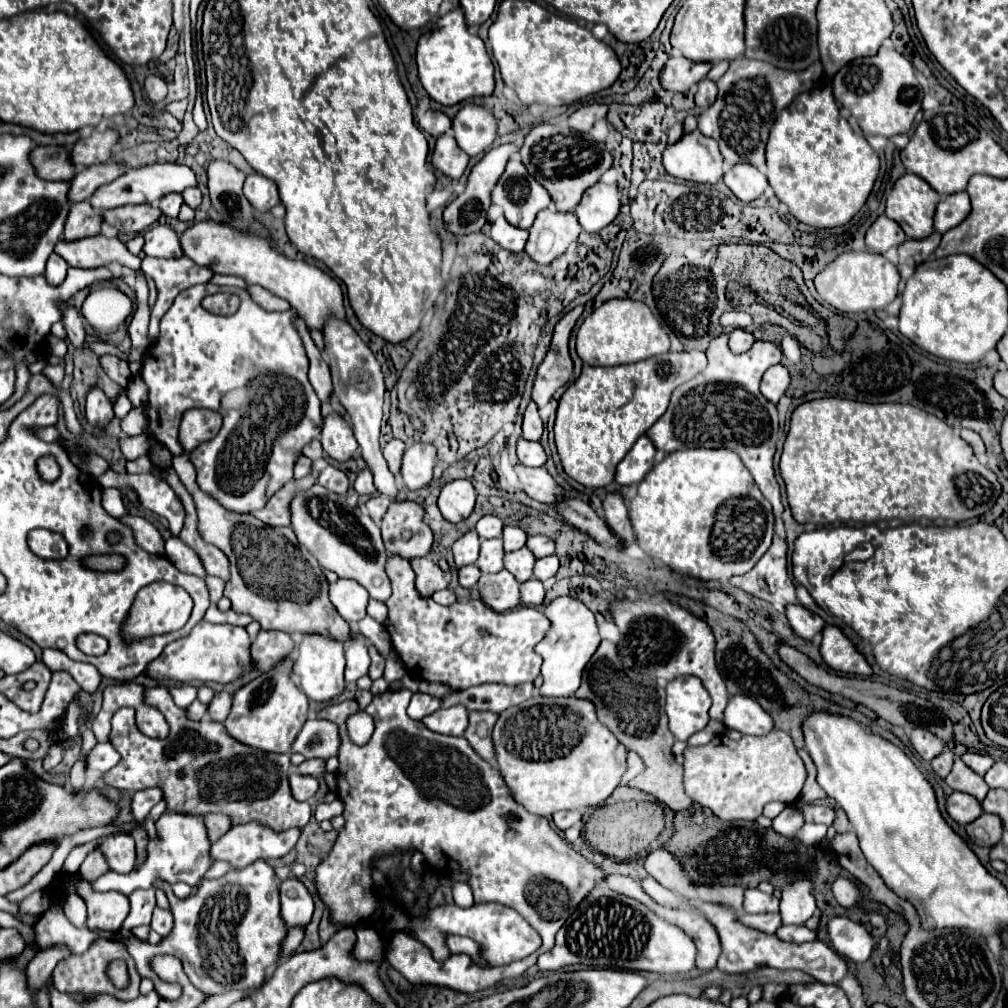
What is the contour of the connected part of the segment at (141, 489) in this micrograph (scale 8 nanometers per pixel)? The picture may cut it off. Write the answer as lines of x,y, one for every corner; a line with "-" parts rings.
113,470
105,472
101,478
99,478
99,484
101,486
115,486
115,488
133,488
137,494
139,494
139,500
141,504
155,512
155,514
161,514
169,520
169,530
171,534
179,534
181,528
183,528
183,520
185,520
185,510
183,510
183,504
179,500
179,496
173,492
173,488
161,480
161,478
155,478
153,474
115,474

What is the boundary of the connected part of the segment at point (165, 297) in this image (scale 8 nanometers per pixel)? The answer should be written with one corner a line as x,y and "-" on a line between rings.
145,256
141,270
157,284
157,301
151,310
149,322
149,342
155,344
155,338
159,338
159,320
172,305
175,296
195,284
209,282
213,272
209,268
197,266
187,256
181,256
177,260

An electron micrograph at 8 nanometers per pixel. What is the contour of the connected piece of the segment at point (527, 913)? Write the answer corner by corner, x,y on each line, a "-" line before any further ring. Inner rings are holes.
385,692
373,696
371,704
365,708
369,716
375,720
375,732
365,746
357,746
349,740
347,734
347,718
359,712
359,704
355,700
345,700
337,704
329,704
317,712
319,718
331,720
339,726
341,732
341,750
339,750
339,770
337,770
337,794
345,804
345,828
339,832
335,846
329,852
329,858
317,868
317,888
325,904
331,908
331,916
337,924
356,926
366,923
377,908
378,898
372,882
371,872
375,860
381,856
391,856
397,850
419,850
429,866
436,871
447,872
450,866
459,866
469,872
469,886
475,896
475,904
483,902
499,902
505,904
519,914
541,934
543,944
531,956
513,962
511,966
499,968
481,968
467,954
451,954
447,960
437,962
431,956
431,950
423,943
405,932
396,932
386,938
386,960
391,966
405,976
411,984
437,984
449,986
459,992
479,992
495,986
505,978
517,978
527,968
531,968
537,958
551,950
555,944
557,930
565,924
565,920
575,912
581,900
587,898
587,892
597,884
605,882
607,874
595,866
595,862
587,860
579,852
575,852
551,826
547,818
539,818
527,812
513,796
507,784
503,784
503,776
483,758
475,756
473,748
467,744
463,736
439,736
423,726
423,722
411,720
407,716
411,692

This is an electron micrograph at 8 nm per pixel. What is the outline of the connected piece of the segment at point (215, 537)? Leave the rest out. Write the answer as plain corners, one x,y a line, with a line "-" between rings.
207,408
187,410
179,425
179,440
185,452
183,456
173,458
173,468
195,498
201,538
207,544
217,546
229,558
231,580
225,586
225,596
231,600
231,608
235,612
253,616
253,620
257,620
263,630
283,630
289,634
317,632
339,642
351,640
355,632
329,602
329,584
319,562
297,544
291,528
273,528
251,514
231,512
223,508
215,498
199,490
195,482
195,466
189,462
189,452
201,442
217,436
219,428
219,412

